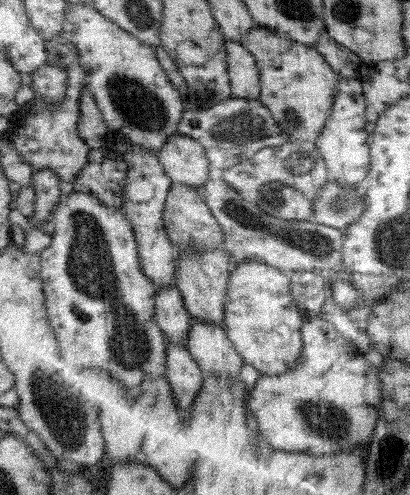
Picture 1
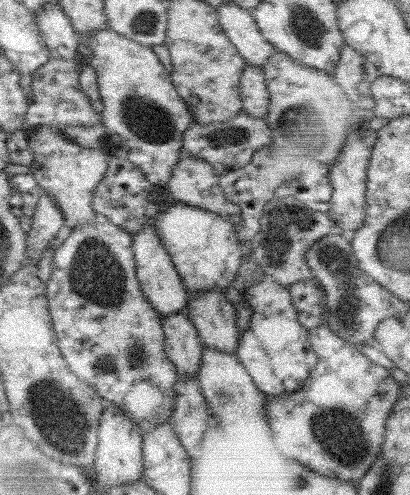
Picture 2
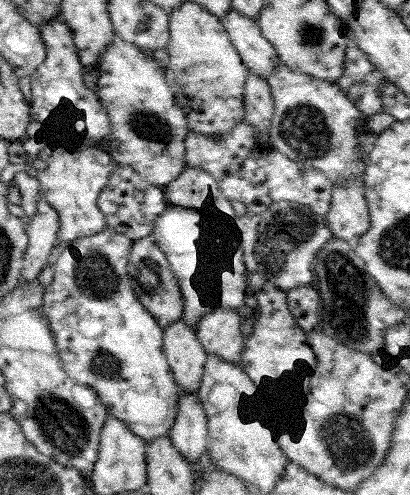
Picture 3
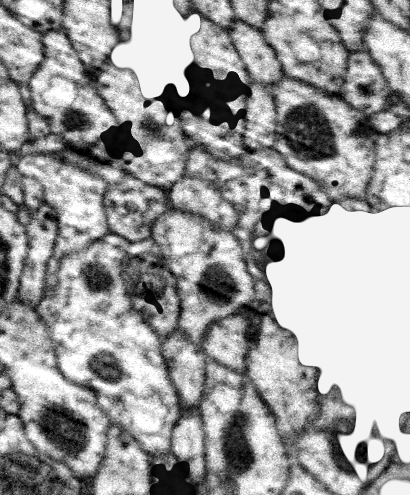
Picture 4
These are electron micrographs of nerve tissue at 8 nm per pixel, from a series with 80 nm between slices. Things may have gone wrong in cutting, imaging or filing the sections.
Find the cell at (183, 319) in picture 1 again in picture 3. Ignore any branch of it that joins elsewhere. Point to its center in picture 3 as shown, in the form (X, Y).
(185, 357)

